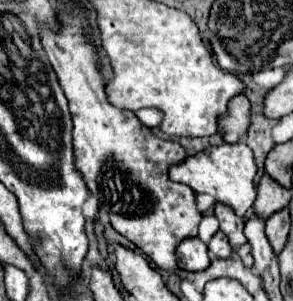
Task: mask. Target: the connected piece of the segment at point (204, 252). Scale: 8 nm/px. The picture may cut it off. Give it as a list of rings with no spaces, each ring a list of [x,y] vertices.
[[[186,238],[176,248],[176,260],[178,260],[178,268],[188,272],[202,272],[210,264],[208,248],[200,238]]]

